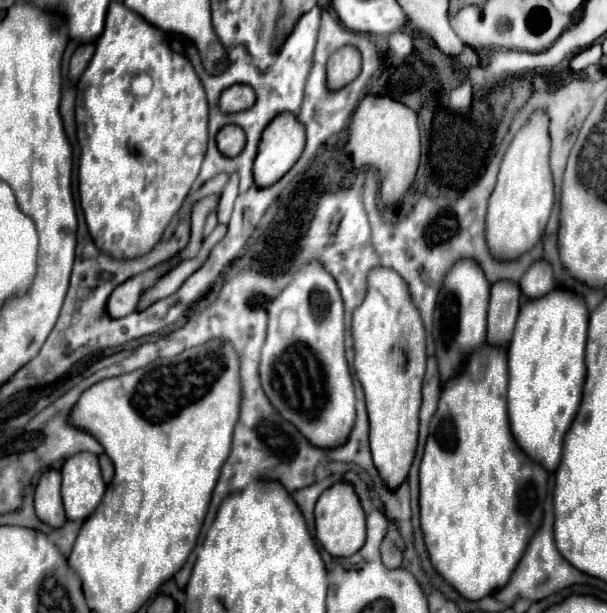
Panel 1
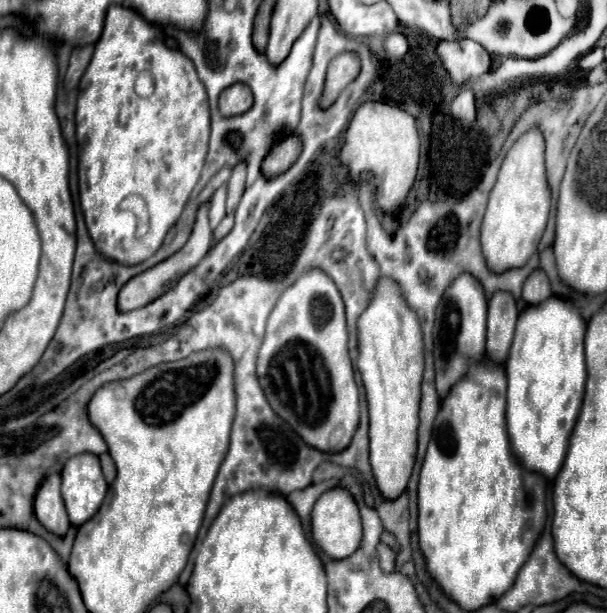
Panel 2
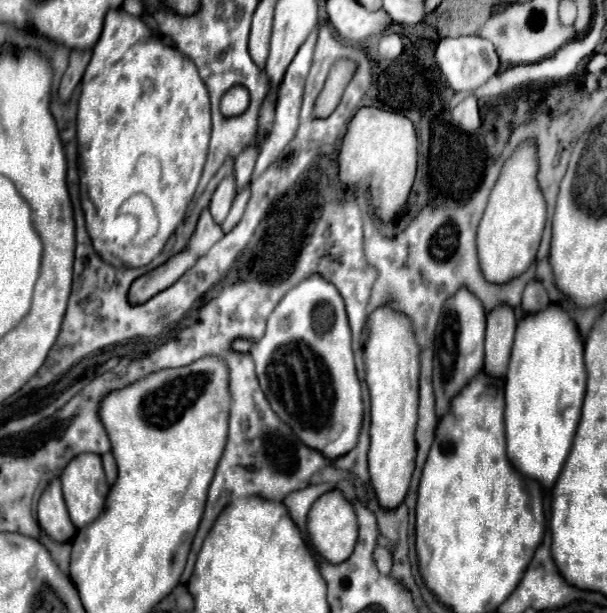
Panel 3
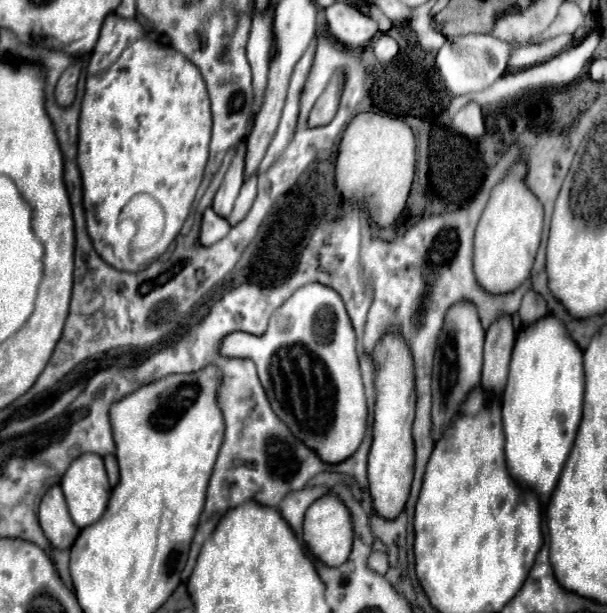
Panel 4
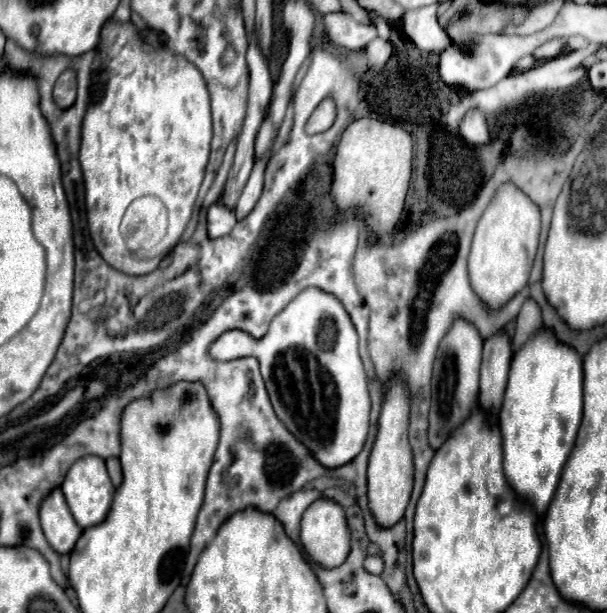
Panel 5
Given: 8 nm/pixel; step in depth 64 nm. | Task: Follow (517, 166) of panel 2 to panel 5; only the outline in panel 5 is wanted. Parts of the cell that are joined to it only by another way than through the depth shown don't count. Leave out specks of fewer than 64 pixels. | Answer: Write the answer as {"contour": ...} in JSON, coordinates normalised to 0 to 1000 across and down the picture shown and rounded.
{"contour":[[[827,300],[784,369],[778,408],[771,418],[778,470],[784,470],[784,480],[794,489],[804,489],[811,502],[824,502],[824,496],[834,496],[870,463],[870,450],[886,408],[886,385],[890,339],[847,300]]]}

